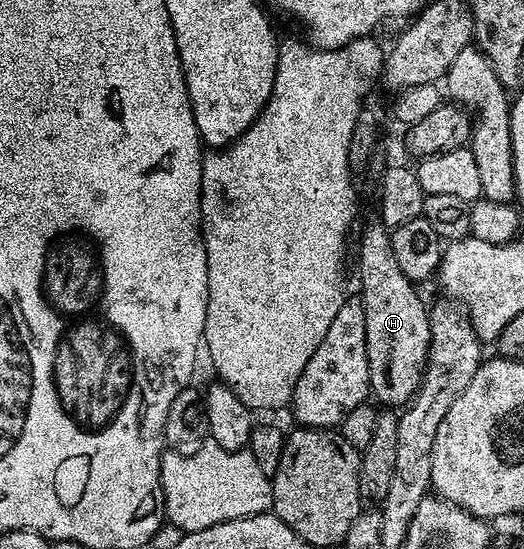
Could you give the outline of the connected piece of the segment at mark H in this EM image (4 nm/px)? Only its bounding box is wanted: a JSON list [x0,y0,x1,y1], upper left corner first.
[358,222,431,410]

